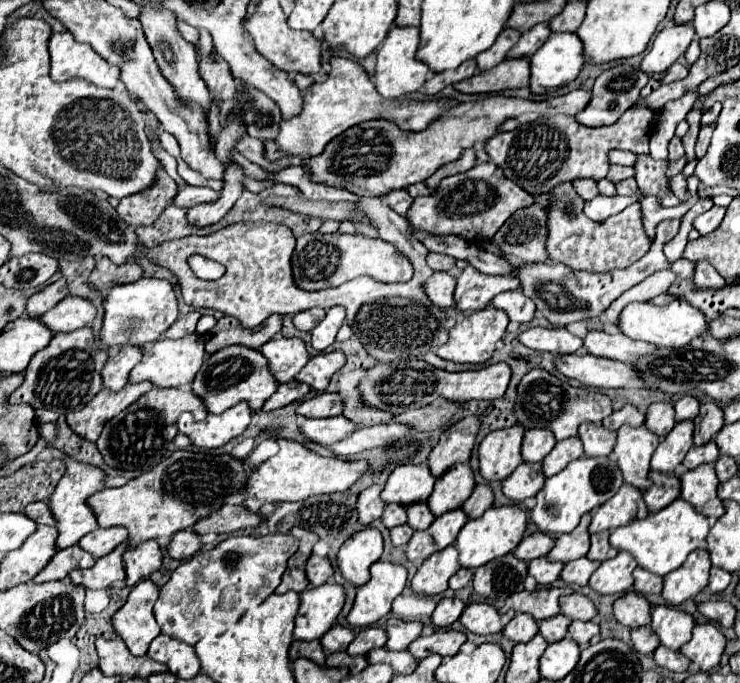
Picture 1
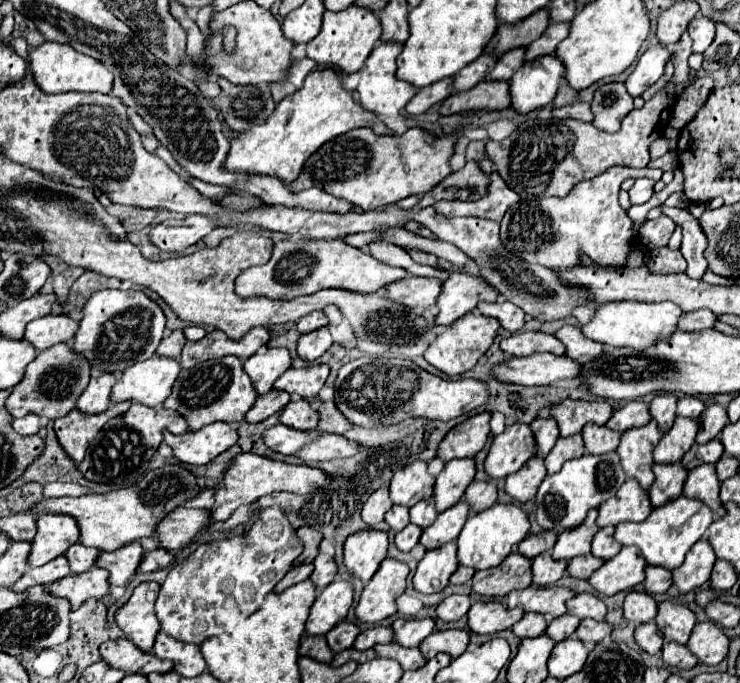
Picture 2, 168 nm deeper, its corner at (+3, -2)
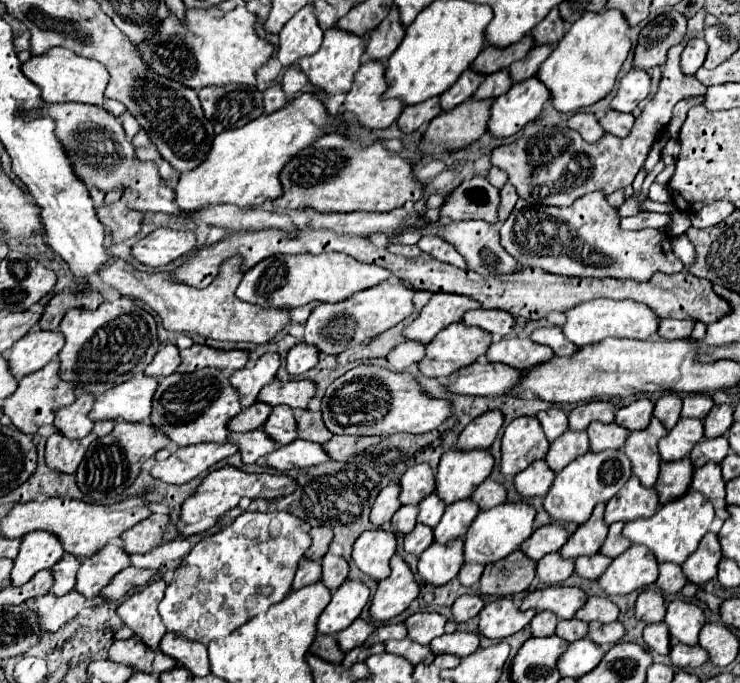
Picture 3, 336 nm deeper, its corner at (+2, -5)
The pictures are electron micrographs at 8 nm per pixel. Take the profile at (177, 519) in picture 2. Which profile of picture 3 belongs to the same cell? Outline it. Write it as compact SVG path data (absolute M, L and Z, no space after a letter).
M152 514L148 520L142 520L140 524L122 534L124 550L130 554L146 554L154 550L158 544L162 544L168 524L168 514Z

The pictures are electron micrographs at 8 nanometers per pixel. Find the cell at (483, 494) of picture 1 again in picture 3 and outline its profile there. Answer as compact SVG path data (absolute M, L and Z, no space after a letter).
M486 478L476 490L474 494L470 496L478 506L480 510L488 510L492 506L498 506L502 502L506 502L506 490L502 484L498 484L496 480L492 478Z

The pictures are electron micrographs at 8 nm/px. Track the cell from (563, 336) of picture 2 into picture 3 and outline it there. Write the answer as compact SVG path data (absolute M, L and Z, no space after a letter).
M548 326L548 328L538 328L532 336L530 336L534 342L538 344L544 344L544 346L550 346L556 356L574 356L578 352L576 344L568 342L564 332L560 332L558 326Z

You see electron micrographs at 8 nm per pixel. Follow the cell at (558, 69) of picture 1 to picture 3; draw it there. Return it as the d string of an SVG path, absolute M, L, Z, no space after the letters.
M532 76L532 80L522 80L494 100L488 130L498 138L512 136L524 124L538 118L548 102L548 88L544 88L536 76Z

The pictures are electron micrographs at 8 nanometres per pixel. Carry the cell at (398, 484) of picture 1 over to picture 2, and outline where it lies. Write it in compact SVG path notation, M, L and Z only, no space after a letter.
M415 461L403 469L399 469L391 479L391 499L399 505L415 505L423 497L433 495L435 479L427 471L425 461Z

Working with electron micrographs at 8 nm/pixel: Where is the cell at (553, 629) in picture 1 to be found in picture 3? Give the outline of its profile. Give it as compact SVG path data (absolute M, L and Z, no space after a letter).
M560 620L558 626L556 626L556 636L568 640L568 642L574 642L574 640L580 640L588 634L588 624L582 622L582 620Z

